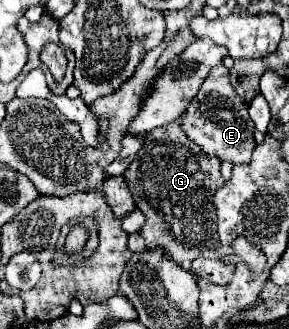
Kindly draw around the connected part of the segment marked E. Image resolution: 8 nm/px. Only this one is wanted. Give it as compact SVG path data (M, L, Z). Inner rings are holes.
M217 65L211 69L197 97L191 101L189 109L181 117L181 125L183 131L189 135L189 139L205 151L205 155L217 157L221 161L229 161L233 165L251 161L251 151L257 145L253 137L255 125L249 119L247 105L243 103L243 99L239 99L239 95L231 87L229 71L225 65Z

